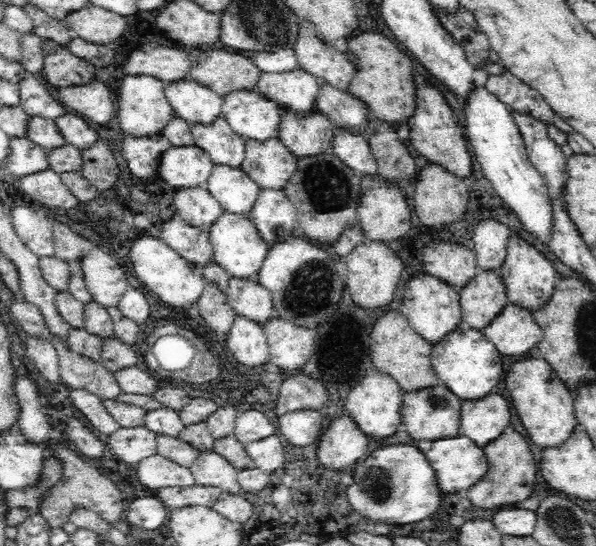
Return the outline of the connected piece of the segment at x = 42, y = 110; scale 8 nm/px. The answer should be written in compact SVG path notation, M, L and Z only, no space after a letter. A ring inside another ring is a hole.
M28 73L17 84L20 92L19 105L29 116L55 120L66 113L66 109L62 107L58 99L50 95L46 84L38 81L38 76Z

